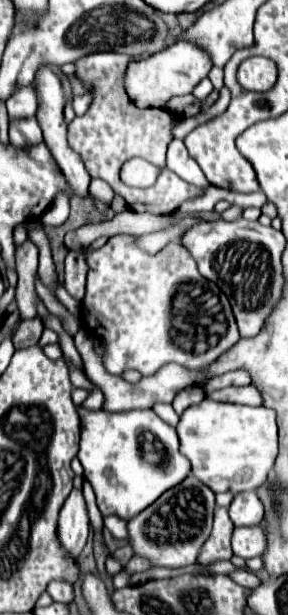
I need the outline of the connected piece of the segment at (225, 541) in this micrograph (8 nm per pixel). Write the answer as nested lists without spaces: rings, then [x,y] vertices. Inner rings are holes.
[[[217,507],[215,509],[215,523],[213,523],[213,531],[209,535],[209,539],[205,541],[197,565],[201,565],[203,569],[207,565],[213,565],[217,561],[227,561],[233,557],[231,551],[231,533],[233,533],[233,523],[227,515],[225,507]]]

